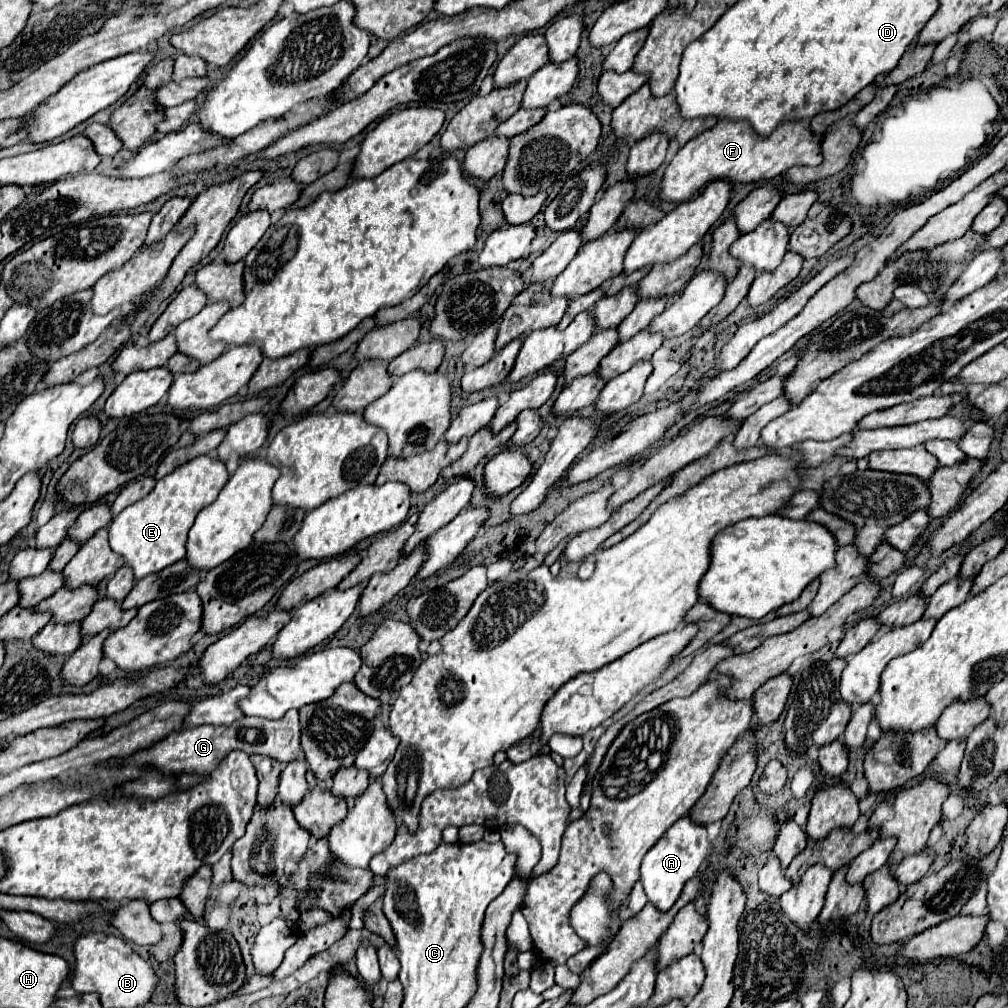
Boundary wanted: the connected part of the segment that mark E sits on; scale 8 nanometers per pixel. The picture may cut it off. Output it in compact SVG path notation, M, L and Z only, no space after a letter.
M200 455L176 467L170 475L162 477L144 499L132 503L118 517L112 519L108 527L110 547L132 567L136 581L184 559L186 535L196 515L218 497L226 481L228 471L224 463L216 457L212 459L210 455Z

